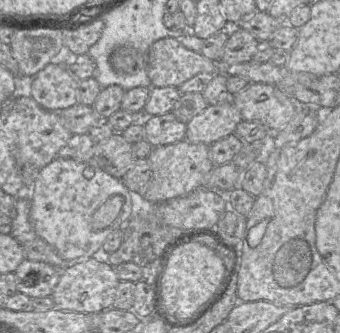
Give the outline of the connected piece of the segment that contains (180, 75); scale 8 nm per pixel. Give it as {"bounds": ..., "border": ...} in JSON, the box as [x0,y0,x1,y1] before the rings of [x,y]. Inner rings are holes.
{"bounds":[147,37,217,87],"border":[[[175,37],[155,41],[147,54],[147,74],[152,87],[179,87],[201,72],[217,73],[216,62],[200,51],[185,47]]]}

